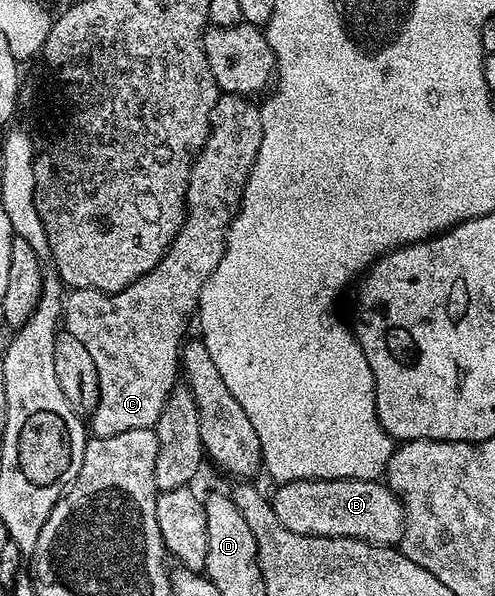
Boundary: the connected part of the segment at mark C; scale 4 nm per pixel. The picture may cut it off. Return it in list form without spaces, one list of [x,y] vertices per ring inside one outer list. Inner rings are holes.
[[[221,93],[214,103],[206,143],[200,148],[200,153],[192,164],[184,200],[184,222],[164,258],[146,275],[117,293],[73,289],[65,296],[63,328],[74,335],[74,339],[78,339],[86,347],[86,351],[90,351],[90,359],[94,359],[94,367],[98,367],[100,394],[90,415],[92,437],[109,437],[122,435],[122,431],[151,429],[158,423],[158,415],[162,415],[162,407],[176,388],[182,373],[182,342],[185,340],[184,332],[188,329],[188,320],[197,316],[202,287],[206,279],[210,279],[214,267],[218,267],[218,259],[222,259],[226,251],[226,235],[230,231],[230,223],[240,210],[240,200],[248,176],[254,167],[254,159],[258,159],[258,147],[262,147],[260,105],[247,97]]]

